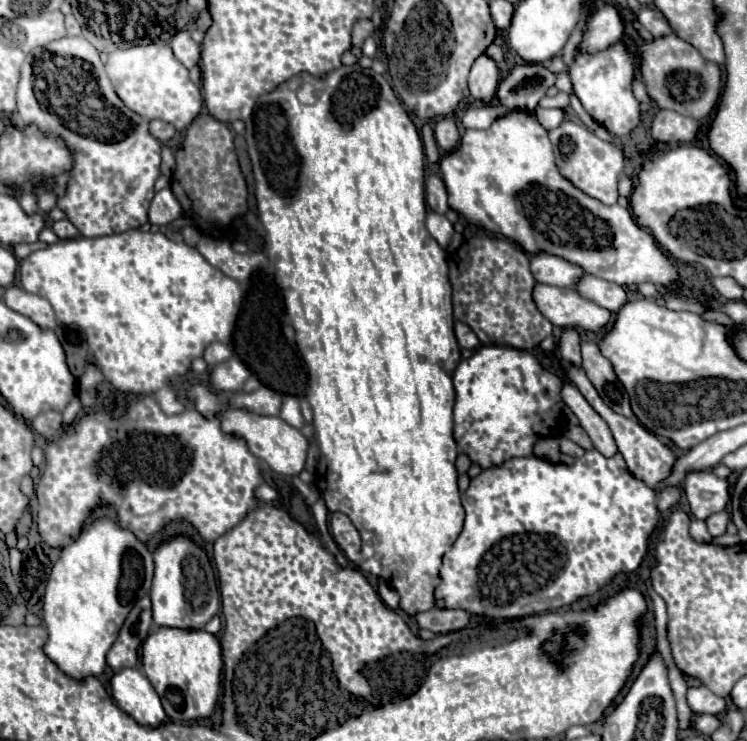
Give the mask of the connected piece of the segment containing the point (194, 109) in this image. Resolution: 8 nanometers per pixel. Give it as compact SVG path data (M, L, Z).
M168 43L134 45L128 49L116 49L106 57L104 69L112 79L116 95L132 109L148 119L162 119L184 131L202 111L202 93L188 77L188 69L176 61Z

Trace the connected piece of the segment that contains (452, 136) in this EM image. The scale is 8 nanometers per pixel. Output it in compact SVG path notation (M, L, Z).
M452 117L440 119L440 121L434 125L434 135L436 135L438 147L440 147L444 153L456 149L458 141L460 141L460 135L458 135L458 129L456 129L456 121L454 121Z

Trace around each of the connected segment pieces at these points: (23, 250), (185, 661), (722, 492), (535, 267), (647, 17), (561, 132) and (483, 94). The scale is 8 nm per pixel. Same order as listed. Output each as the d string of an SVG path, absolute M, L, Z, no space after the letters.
M36 241L36 243L30 243L30 245L16 245L14 253L16 253L18 259L24 259L24 257L28 257L28 253L34 253L36 249L44 249L44 247L46 245L42 241Z
M158 627L144 639L142 669L172 721L194 721L214 713L214 705L220 700L223 669L220 641L216 635L204 629Z
M690 471L684 479L684 491L696 519L722 511L730 501L728 479L716 477L712 471Z
M538 253L530 257L530 269L536 279L536 283L546 283L554 287L574 287L578 277L582 277L582 269L556 257Z
M634 5L634 15L644 25L644 29L650 31L654 37L662 37L662 35L672 33L666 17L658 9L646 9L642 5Z
M564 119L556 129L548 131L548 137L554 145L554 155L556 155L556 165L560 173L572 181L578 189L588 193L590 197L614 205L618 199L618 175L624 169L624 155L622 149L612 143L612 141L602 141L594 133L586 129L586 125Z
M486 53L480 55L472 69L470 69L470 77L468 77L468 89L470 95L478 101L492 101L496 87L498 87L498 65L492 57L488 57Z

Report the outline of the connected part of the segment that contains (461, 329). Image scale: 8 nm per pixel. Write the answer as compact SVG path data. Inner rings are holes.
M456 323L454 325L454 331L456 331L456 339L458 339L458 345L464 347L464 349L476 349L480 345L478 337L472 333L472 329L468 329L468 325L464 323Z

